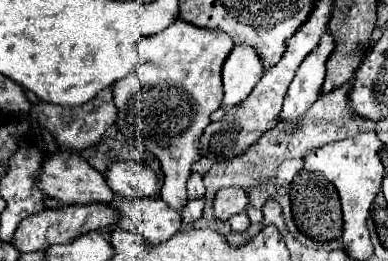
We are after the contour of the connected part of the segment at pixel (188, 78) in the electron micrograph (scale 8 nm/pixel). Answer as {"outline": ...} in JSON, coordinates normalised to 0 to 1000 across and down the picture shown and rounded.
{"outline":[[[454,73],[418,126],[356,157],[361,241],[320,303],[289,326],[304,410],[309,510],[371,556],[412,625],[423,709],[412,755],[459,816],[474,808],[490,640],[515,609],[510,533],[541,471],[541,433],[572,395],[572,249],[593,211],[598,149],[552,111],[510,111]]]}

